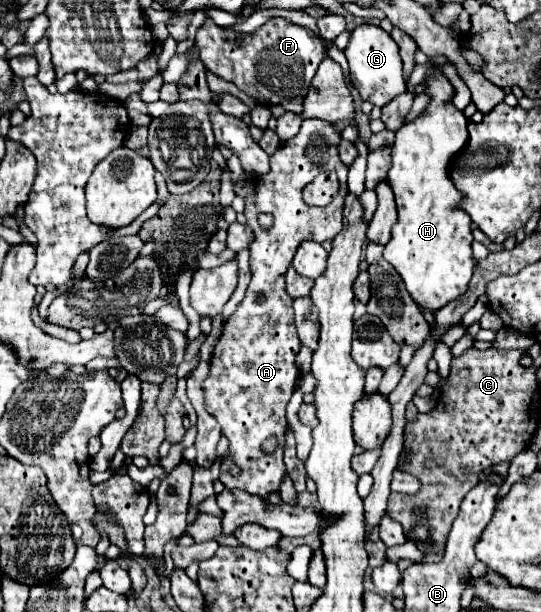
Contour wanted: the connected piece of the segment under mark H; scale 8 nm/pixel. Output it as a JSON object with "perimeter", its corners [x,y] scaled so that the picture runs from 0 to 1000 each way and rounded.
{"perimeter":[[[811,106],[793,109],[778,139],[797,165],[774,191],[734,211],[723,243],[726,270],[715,296],[730,315],[738,358],[712,400],[712,423],[738,443],[760,485],[774,498],[808,508],[826,492],[845,489],[863,475],[878,440],[871,413],[871,358],[848,342],[860,319],[852,319],[830,292],[830,266],[863,234],[863,194],[837,172],[841,142]]]}

